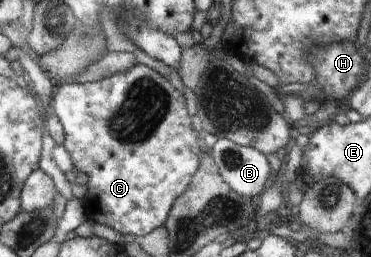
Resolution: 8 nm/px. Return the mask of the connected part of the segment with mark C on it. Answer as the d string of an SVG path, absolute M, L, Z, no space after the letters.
M135 63L131 69L123 71L123 73L115 73L111 77L105 77L99 81L89 83L75 83L61 85L55 93L55 97L51 100L49 113L57 115L61 125L63 126L64 141L63 145L71 157L71 163L77 172L82 172L88 177L85 184L87 187L86 194L80 199L82 205L86 208L89 221L98 224L106 225L111 229L127 235L129 233L136 237L148 236L154 229L164 225L165 220L171 215L171 207L191 183L194 173L201 169L201 130L204 122L201 120L201 115L197 112L197 108L192 102L192 96L186 96L181 93L181 89L177 89L177 85L173 85L173 81L169 81L169 77L165 77L165 73L158 73L149 68L145 64Z

